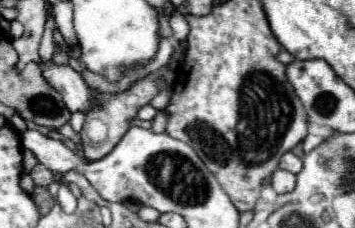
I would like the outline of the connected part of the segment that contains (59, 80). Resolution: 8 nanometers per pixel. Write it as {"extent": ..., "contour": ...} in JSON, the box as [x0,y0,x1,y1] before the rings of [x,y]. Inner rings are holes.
{"extent":[40,61,92,113],"contour":[[[40,61],[42,75],[56,89],[70,113],[88,111],[92,107],[92,89],[84,83],[82,75],[70,65],[56,65],[54,61]]]}

